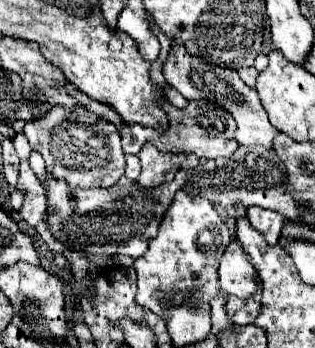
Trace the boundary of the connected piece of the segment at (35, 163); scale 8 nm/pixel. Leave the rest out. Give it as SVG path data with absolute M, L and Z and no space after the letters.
M31 153L31 157L29 157L29 163L31 163L31 169L35 171L35 175L37 175L37 179L41 181L41 185L43 185L43 179L45 179L45 163L43 163L43 157L39 155L39 153Z

